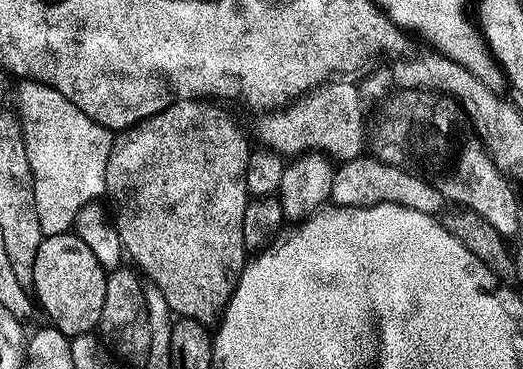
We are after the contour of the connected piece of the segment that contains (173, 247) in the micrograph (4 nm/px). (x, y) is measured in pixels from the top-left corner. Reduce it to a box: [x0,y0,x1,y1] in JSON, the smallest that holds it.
[105,100,251,326]

